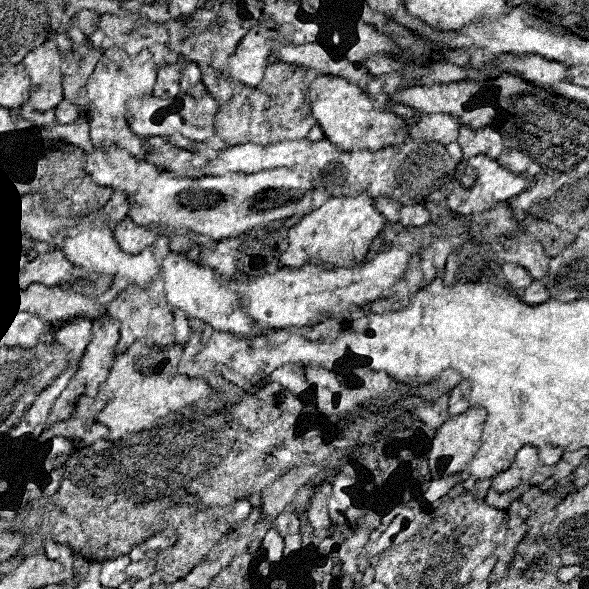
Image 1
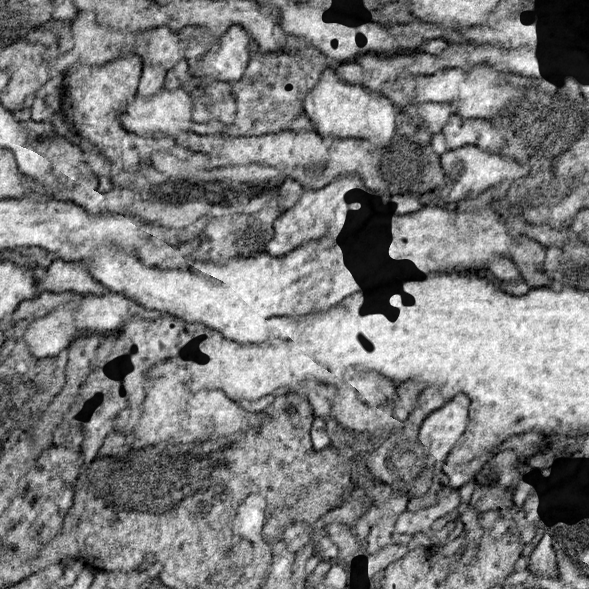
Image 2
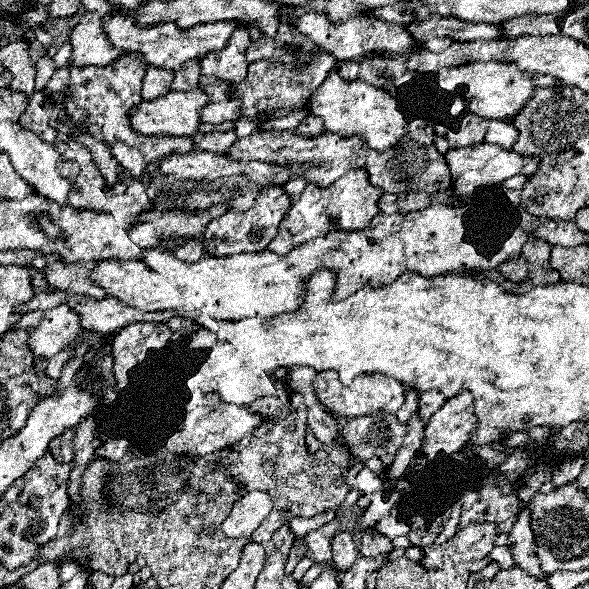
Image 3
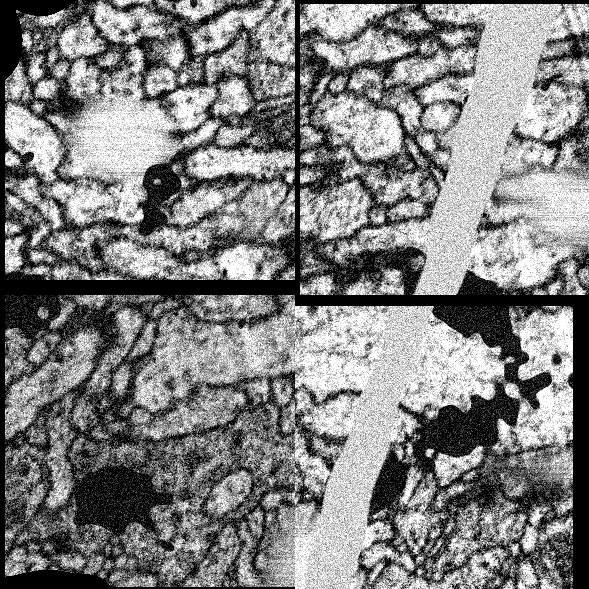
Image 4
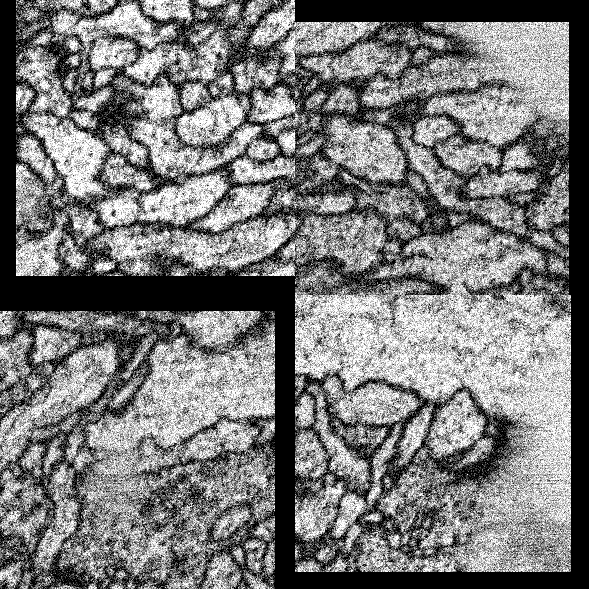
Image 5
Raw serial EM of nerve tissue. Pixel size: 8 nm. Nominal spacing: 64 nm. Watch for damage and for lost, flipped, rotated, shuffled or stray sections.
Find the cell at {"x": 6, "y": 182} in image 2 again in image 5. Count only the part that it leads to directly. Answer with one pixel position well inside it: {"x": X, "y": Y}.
{"x": 29, "y": 152}

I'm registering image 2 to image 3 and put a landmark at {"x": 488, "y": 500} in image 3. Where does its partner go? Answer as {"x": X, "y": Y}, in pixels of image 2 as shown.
{"x": 511, "y": 520}

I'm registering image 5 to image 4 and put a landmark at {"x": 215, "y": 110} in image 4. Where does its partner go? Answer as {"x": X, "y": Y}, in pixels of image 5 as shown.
{"x": 245, "y": 119}

